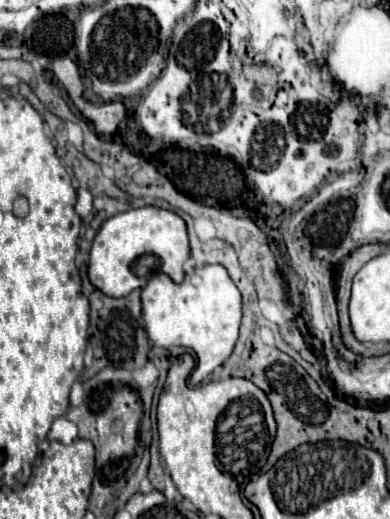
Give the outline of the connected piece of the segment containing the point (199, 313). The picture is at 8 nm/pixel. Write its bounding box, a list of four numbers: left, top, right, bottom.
[141,264,241,386]

